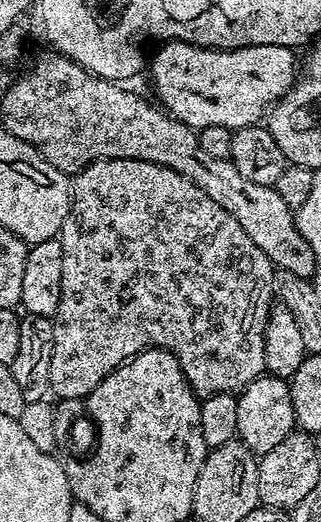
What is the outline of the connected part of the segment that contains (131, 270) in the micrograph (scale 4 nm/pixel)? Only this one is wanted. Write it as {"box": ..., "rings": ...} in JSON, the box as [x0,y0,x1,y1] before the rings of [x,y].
{"box":[49,160,277,400],"rings":[[[104,160],[92,164],[86,169],[85,176],[89,179],[83,185],[76,187],[73,192],[71,209],[63,223],[61,239],[63,242],[63,265],[61,266],[61,302],[53,317],[53,342],[51,343],[51,361],[49,362],[50,395],[59,400],[83,400],[99,385],[114,368],[120,368],[125,360],[143,351],[145,348],[166,348],[173,353],[191,391],[196,396],[212,396],[222,392],[240,393],[247,388],[258,376],[264,375],[265,362],[265,330],[267,319],[273,307],[273,299],[277,292],[277,269],[271,260],[241,230],[241,222],[229,214],[201,186],[197,186],[189,178],[177,174],[177,170],[169,170],[165,166],[157,166],[144,160]]]}

